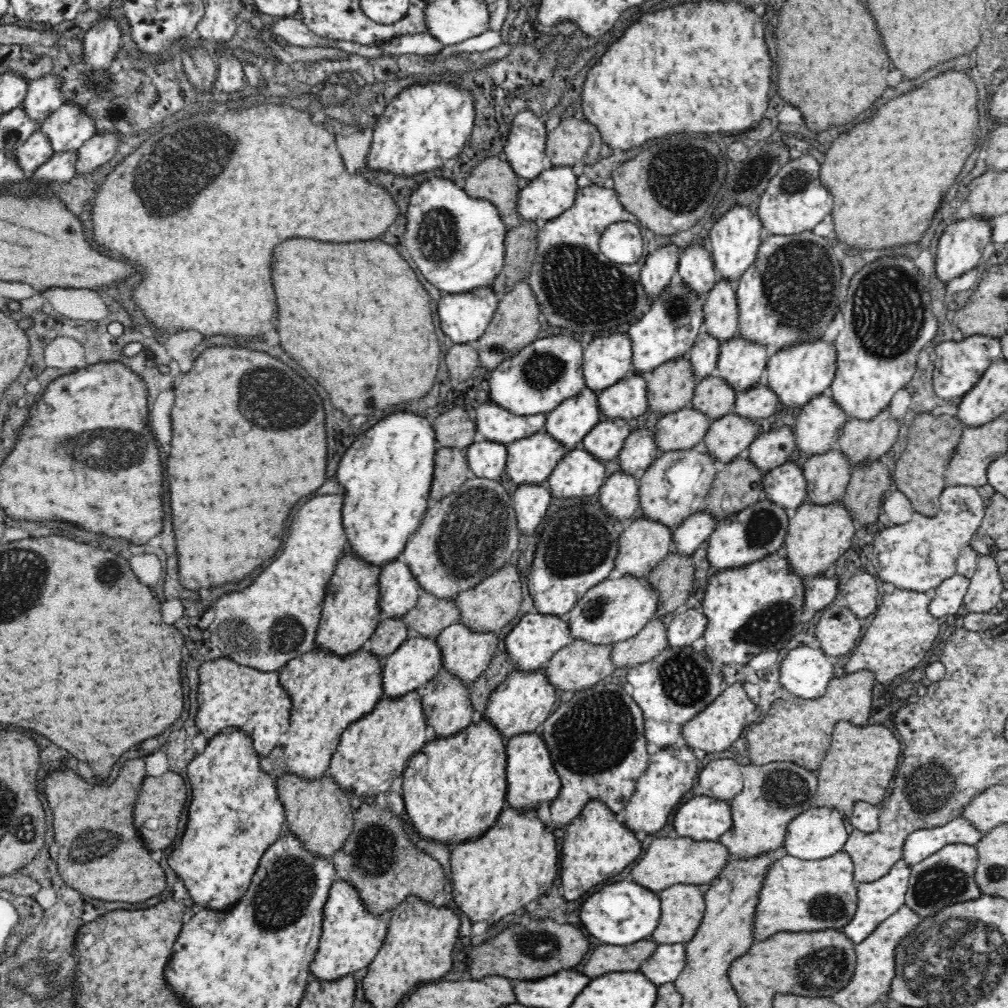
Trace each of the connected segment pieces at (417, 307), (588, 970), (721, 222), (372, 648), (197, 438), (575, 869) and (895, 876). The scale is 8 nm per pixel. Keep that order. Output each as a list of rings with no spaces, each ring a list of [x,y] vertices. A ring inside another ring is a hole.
[[[292,238],[282,242],[280,246],[274,248],[274,262],[272,262],[272,284],[276,290],[276,300],[278,300],[278,334],[282,338],[282,348],[304,368],[310,372],[310,376],[320,382],[326,392],[330,394],[330,400],[334,408],[342,410],[344,414],[368,414],[372,408],[384,410],[386,406],[404,406],[410,400],[424,398],[424,394],[430,392],[434,380],[436,380],[436,370],[440,364],[440,342],[436,338],[434,330],[434,320],[432,320],[432,308],[430,308],[430,296],[418,282],[416,274],[408,266],[408,262],[392,248],[390,244],[384,242],[372,242],[368,240],[368,254],[366,254],[366,242],[354,242],[354,244],[328,244],[328,242],[318,242],[310,238]]]
[[[650,938],[634,944],[616,948],[616,946],[598,946],[592,950],[590,958],[584,964],[584,974],[590,978],[608,974],[608,972],[640,971],[640,964],[652,956],[657,943]]]
[[[732,206],[727,213],[720,217],[713,225],[710,232],[710,252],[715,269],[721,278],[738,280],[756,260],[759,251],[760,232],[763,224],[748,207]]]
[[[383,617],[363,648],[384,660],[387,655],[394,654],[410,637],[411,633],[402,619]]]
[[[228,346],[204,350],[174,394],[172,450],[166,472],[180,584],[188,590],[198,590],[240,582],[276,554],[290,510],[326,480],[328,448],[322,400],[306,380],[280,360],[262,352]]]
[[[590,800],[584,805],[582,812],[568,824],[560,850],[560,880],[564,884],[564,898],[568,902],[578,900],[596,884],[624,872],[640,856],[642,846],[634,836],[635,833],[618,822],[616,813],[602,800]]]
[[[900,859],[896,864],[892,864],[892,868],[890,868],[890,872],[886,876],[882,876],[878,880],[869,883],[856,883],[856,889],[858,889],[858,906],[854,916],[852,916],[852,920],[850,920],[850,924],[844,928],[844,934],[852,943],[860,944],[888,916],[892,916],[894,912],[898,912],[905,905],[905,894],[908,890],[910,868],[911,866],[904,859]]]

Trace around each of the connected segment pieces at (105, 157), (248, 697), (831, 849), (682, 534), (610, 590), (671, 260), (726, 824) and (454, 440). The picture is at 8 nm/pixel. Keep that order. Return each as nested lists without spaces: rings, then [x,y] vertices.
[[[104,132],[88,138],[77,150],[76,173],[90,174],[114,156],[118,146],[117,132]]]
[[[222,656],[218,659],[204,662],[200,666],[198,674],[200,674],[197,698],[199,707],[195,718],[195,725],[199,732],[204,734],[204,738],[207,741],[212,740],[212,737],[220,734],[224,728],[235,726],[251,735],[253,747],[261,757],[268,756],[272,749],[278,746],[279,738],[287,732],[289,716],[291,715],[291,700],[283,689],[282,684],[280,684],[279,671],[262,672],[255,668],[242,666],[228,656]]]
[[[810,807],[788,823],[782,852],[802,860],[828,858],[828,856],[843,850],[843,846],[848,840],[848,832],[844,826],[846,826],[844,817],[837,810],[826,807]]]
[[[703,511],[693,514],[672,528],[673,549],[678,555],[692,557],[713,534],[717,524],[712,514]]]
[[[623,575],[618,580],[604,580],[567,612],[565,618],[573,640],[587,640],[592,645],[616,645],[636,636],[657,612],[658,593],[648,583],[648,578]]]
[[[676,245],[663,246],[646,257],[640,278],[649,301],[662,294],[662,290],[668,286],[674,272],[677,272],[679,259],[680,252]]]
[[[698,794],[675,812],[674,830],[680,837],[718,841],[732,828],[732,811],[725,800]]]
[[[463,405],[440,414],[432,425],[439,448],[463,449],[478,439],[475,422],[470,419]]]

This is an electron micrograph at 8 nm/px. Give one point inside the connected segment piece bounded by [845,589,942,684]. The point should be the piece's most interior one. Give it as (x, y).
(903, 628)

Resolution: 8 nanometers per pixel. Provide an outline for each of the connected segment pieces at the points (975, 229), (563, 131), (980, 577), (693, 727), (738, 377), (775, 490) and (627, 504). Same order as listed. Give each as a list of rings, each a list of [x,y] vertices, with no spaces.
[[[972,216],[963,221],[953,220],[948,225],[938,242],[935,256],[936,284],[938,288],[944,287],[944,284],[966,274],[968,270],[977,268],[978,263],[982,262],[982,252],[986,245],[991,242],[991,220],[992,218],[983,218],[983,216]]]
[[[568,116],[560,120],[559,125],[553,131],[547,132],[545,146],[547,165],[573,167],[578,162],[582,162],[586,166],[596,162],[600,155],[605,154],[605,151],[599,130],[586,119],[582,121]]]
[[[993,554],[979,555],[977,570],[964,596],[969,612],[991,612],[1004,590],[998,563]]]
[[[735,682],[720,693],[712,704],[708,704],[702,712],[698,712],[692,720],[684,724],[681,735],[686,739],[687,745],[700,748],[706,754],[710,752],[724,752],[728,750],[744,732],[744,728],[760,718],[758,704],[748,698],[747,691],[742,683]]]
[[[734,336],[720,344],[715,374],[723,378],[738,394],[744,390],[750,390],[752,386],[764,380],[769,356],[767,347],[748,342],[743,339],[743,336]]]
[[[786,461],[778,468],[767,471],[760,486],[766,492],[766,499],[779,504],[790,514],[806,501],[806,477],[802,467],[794,461]]]
[[[621,470],[606,478],[598,493],[604,513],[610,514],[618,525],[630,520],[639,507],[638,477],[624,474]]]

